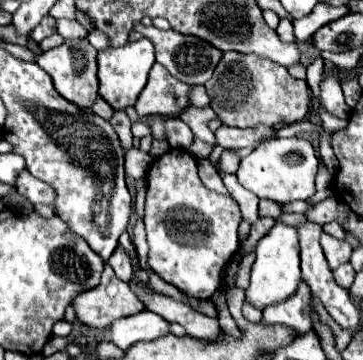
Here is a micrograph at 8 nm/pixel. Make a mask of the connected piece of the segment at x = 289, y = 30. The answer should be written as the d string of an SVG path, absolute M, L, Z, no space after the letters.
M281 19L281 23L279 23L279 27L277 27L277 35L283 39L283 41L293 41L295 37L293 37L293 23L291 23L291 19Z

